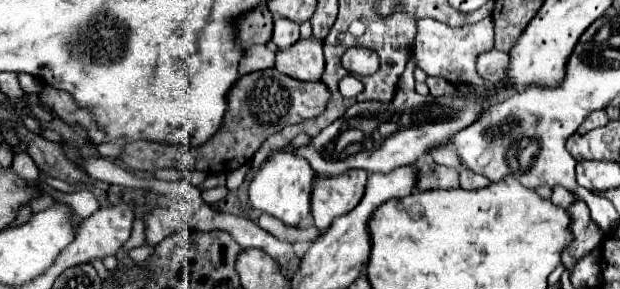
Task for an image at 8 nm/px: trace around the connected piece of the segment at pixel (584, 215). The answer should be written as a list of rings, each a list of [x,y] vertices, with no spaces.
[[[575,200],[567,208],[567,214],[571,214],[573,240],[571,240],[571,246],[567,246],[567,250],[563,250],[561,258],[563,258],[563,264],[567,266],[567,270],[571,270],[573,264],[577,262],[577,258],[581,258],[583,254],[587,254],[599,246],[599,242],[603,240],[603,230],[593,222],[589,208],[583,200]]]

